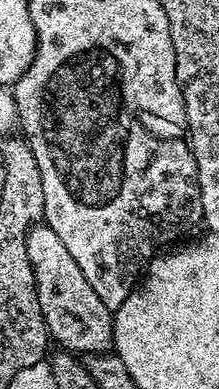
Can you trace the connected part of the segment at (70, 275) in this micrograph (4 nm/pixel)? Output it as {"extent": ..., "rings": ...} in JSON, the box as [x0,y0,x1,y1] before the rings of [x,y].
{"extent":[26,222,114,354],"rings":[[[41,222],[28,231],[26,238],[26,254],[30,258],[30,266],[34,270],[34,282],[38,290],[38,302],[42,306],[42,318],[48,327],[49,337],[60,343],[59,347],[73,354],[98,354],[111,352],[114,345],[113,309],[98,298],[98,294],[86,282],[78,262],[66,250],[62,238],[54,234],[47,224]]]}

